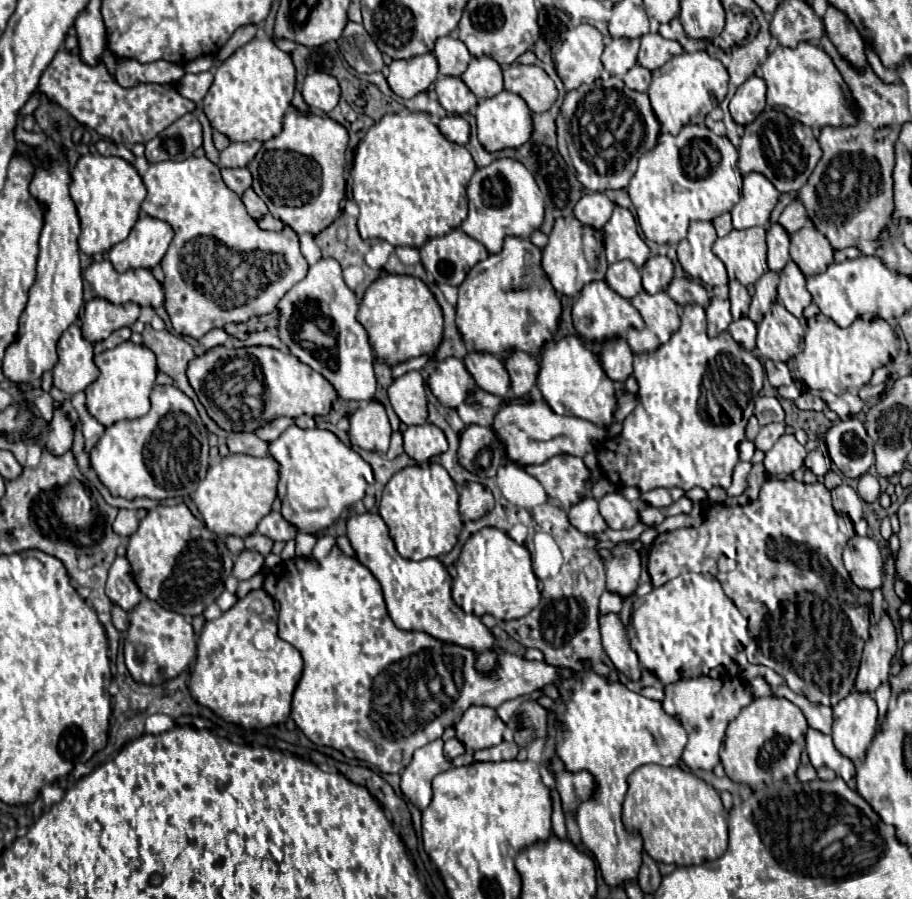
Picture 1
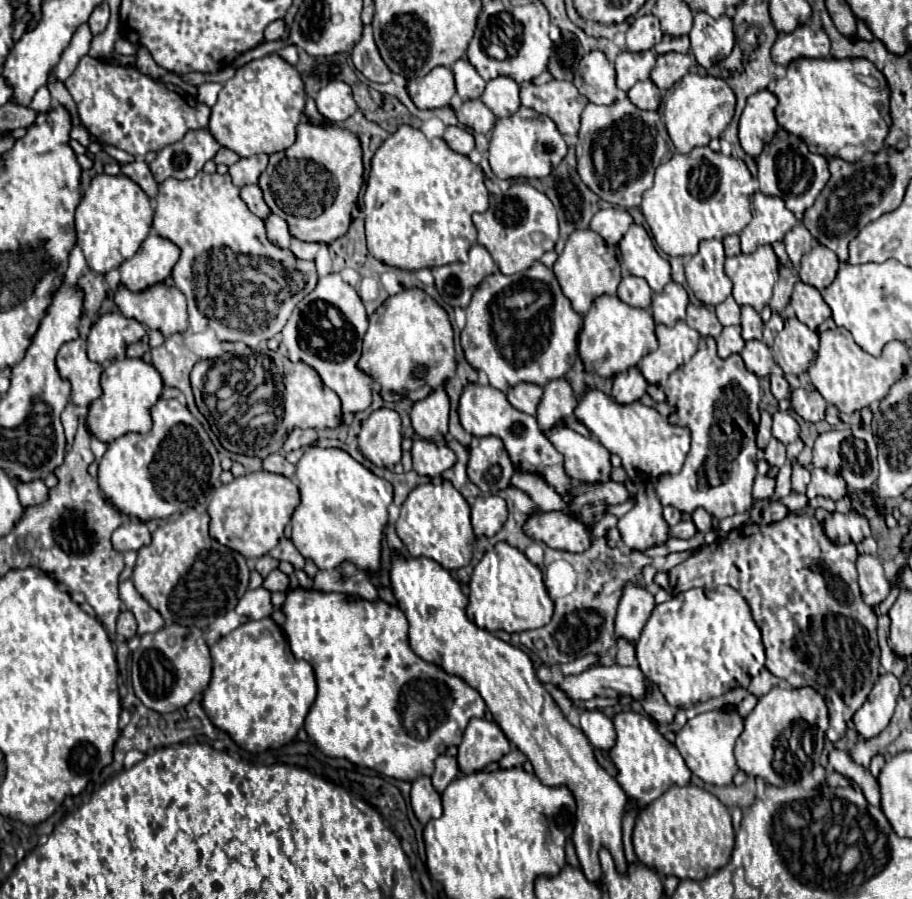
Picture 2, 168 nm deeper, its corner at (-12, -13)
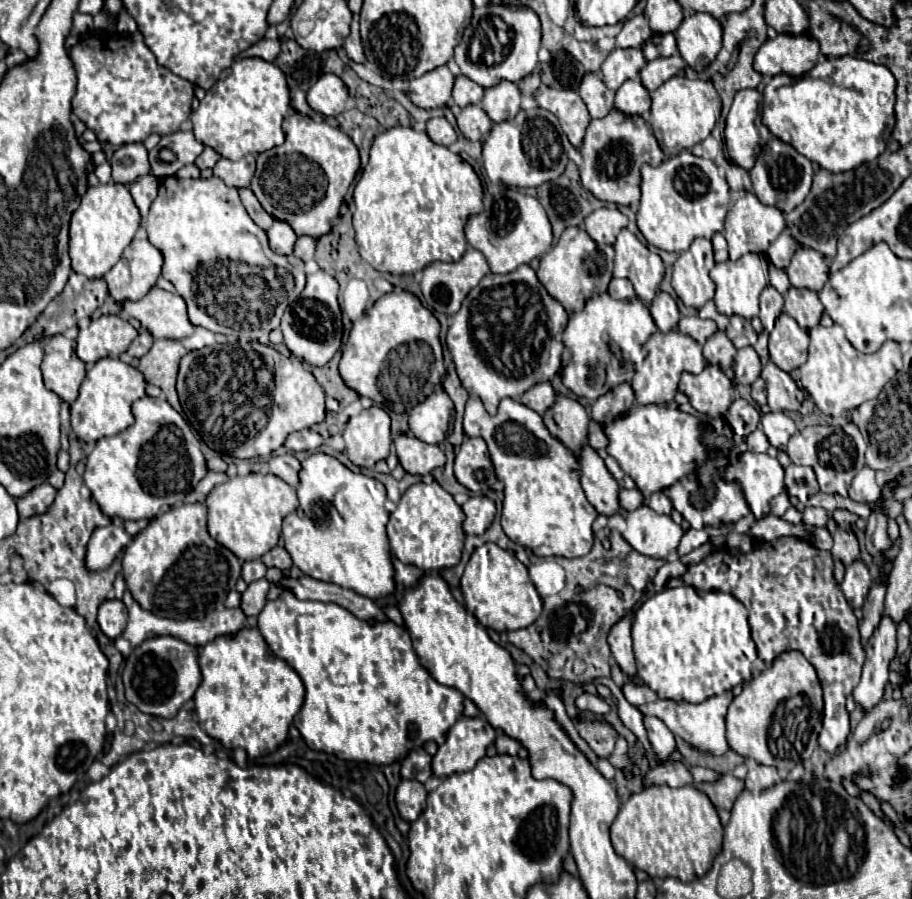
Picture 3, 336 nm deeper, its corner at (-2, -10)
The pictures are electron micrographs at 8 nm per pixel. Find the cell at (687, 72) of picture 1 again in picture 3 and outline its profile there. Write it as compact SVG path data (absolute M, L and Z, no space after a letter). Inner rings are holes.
M673 76L669 82L661 84L657 90L651 92L651 100L653 104L648 123L667 156L677 156L703 142L711 134L721 114L721 98L715 86L711 82L689 80L685 76Z

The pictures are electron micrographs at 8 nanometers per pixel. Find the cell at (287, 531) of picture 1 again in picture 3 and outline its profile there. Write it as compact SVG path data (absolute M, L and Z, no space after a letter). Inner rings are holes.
M277 546L277 548L273 548L273 550L269 550L263 558L263 564L267 566L267 568L279 568L279 570L289 570L291 566L293 566L293 562L291 562L291 556L289 556L289 552L285 550L285 548L281 548L281 546Z

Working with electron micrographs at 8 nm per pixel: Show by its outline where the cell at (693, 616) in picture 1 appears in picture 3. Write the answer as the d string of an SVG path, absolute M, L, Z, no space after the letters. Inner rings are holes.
M679 586L651 596L637 608L633 616L631 638L637 660L637 674L661 700L693 704L703 702L752 679L753 662L757 660L745 606L741 606L741 602L737 602L737 598L733 598L731 594L717 590L697 592L693 586Z

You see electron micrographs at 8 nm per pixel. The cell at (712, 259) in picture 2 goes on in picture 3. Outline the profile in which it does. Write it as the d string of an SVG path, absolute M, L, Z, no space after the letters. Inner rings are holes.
M697 238L697 240L693 240L691 248L685 250L685 252L677 258L677 262L675 262L675 266L673 266L673 282L671 282L671 286L673 286L673 290L677 292L677 296L681 298L681 302L683 302L685 306L701 308L707 300L713 298L713 294L715 294L715 284L713 284L713 280L709 278L709 270L713 268L713 264L715 264L715 262L713 262L713 248L711 248L711 242L709 242L707 238Z

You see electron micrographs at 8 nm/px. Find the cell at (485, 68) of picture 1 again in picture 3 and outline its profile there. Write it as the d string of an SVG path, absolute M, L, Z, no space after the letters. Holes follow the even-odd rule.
M501 82L485 90L481 108L493 122L509 120L521 110L521 92L513 82Z

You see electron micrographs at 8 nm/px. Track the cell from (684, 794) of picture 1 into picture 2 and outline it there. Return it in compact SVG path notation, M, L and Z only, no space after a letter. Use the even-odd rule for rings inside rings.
M671 785L647 809L639 811L633 829L633 847L641 863L651 865L659 875L675 875L679 879L703 879L725 867L735 847L735 831L731 825L729 809L709 791L695 785Z

